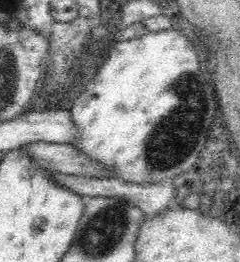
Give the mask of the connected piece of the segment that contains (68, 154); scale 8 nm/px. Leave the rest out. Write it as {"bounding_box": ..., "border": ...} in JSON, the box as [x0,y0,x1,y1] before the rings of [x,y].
{"bounding_box":[22,142,112,179],"border":[[[48,142],[30,143],[24,145],[22,151],[26,151],[30,157],[34,157],[44,169],[73,174],[88,178],[110,179],[112,173],[106,171],[96,159],[88,159],[82,151],[78,151],[74,145],[50,144]]]}

